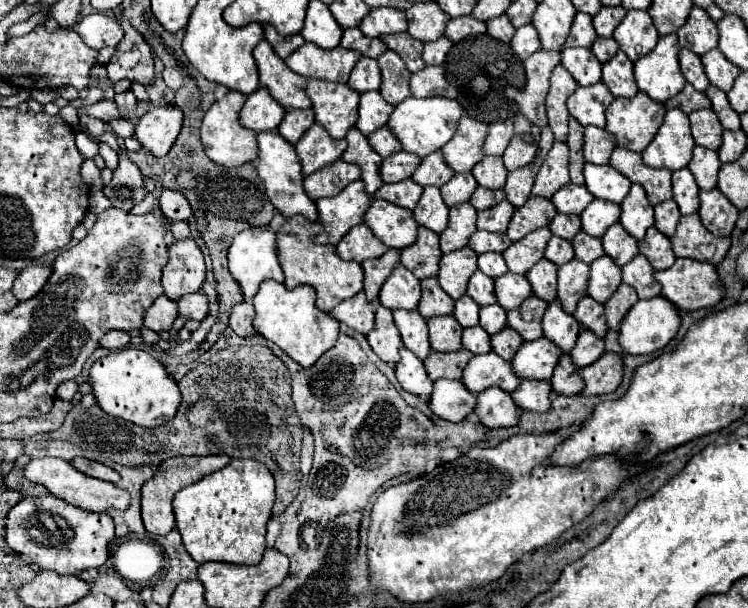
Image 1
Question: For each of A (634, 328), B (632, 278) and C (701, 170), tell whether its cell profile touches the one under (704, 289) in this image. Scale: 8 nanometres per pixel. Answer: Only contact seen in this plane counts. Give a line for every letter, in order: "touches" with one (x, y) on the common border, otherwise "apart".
A: touches (671, 302)
B: touches (658, 282)
C: apart

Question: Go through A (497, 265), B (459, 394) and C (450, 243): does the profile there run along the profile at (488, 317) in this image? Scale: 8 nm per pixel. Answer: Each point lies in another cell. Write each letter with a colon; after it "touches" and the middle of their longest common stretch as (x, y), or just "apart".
A: apart
B: apart
C: apart

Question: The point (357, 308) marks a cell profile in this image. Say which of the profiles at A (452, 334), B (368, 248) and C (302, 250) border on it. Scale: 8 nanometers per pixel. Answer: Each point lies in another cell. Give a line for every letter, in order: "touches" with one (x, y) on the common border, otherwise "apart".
A: apart
B: apart
C: touches (346, 298)

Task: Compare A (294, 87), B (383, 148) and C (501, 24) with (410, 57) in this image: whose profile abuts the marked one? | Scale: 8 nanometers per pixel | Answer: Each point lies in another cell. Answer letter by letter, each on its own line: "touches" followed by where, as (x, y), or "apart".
A: apart
B: apart
C: apart

